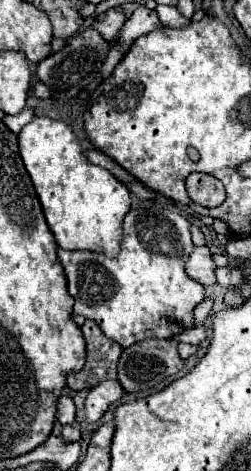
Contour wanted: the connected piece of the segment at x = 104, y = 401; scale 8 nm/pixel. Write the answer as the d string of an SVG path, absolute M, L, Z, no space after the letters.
M102 380L100 384L96 384L86 398L86 416L82 420L82 430L86 432L90 424L98 422L102 414L108 410L108 406L120 400L122 394L124 390L116 380Z

